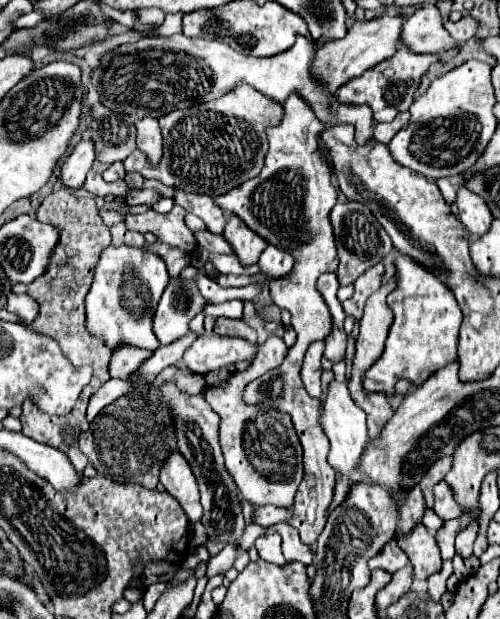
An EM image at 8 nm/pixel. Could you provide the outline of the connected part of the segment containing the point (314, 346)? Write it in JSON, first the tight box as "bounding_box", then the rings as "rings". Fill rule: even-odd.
{"bounding_box":[301,341,323,399],"rings":[[[315,341],[309,345],[303,365],[301,365],[301,379],[307,393],[313,399],[321,397],[321,357],[323,357],[323,341]]]}

